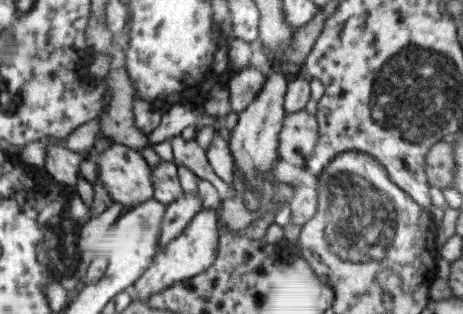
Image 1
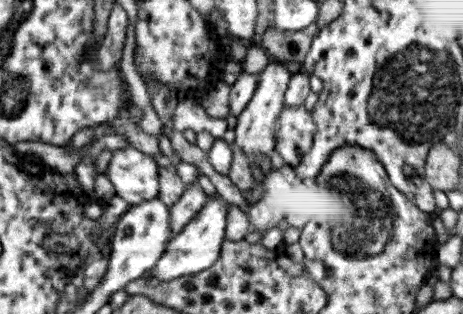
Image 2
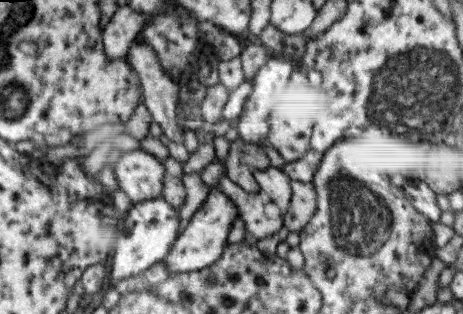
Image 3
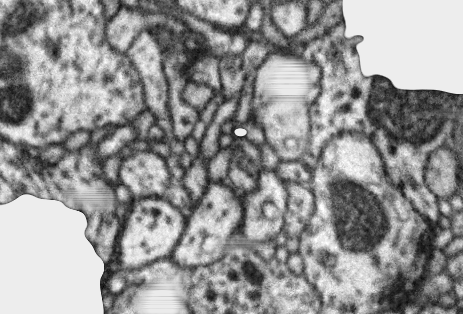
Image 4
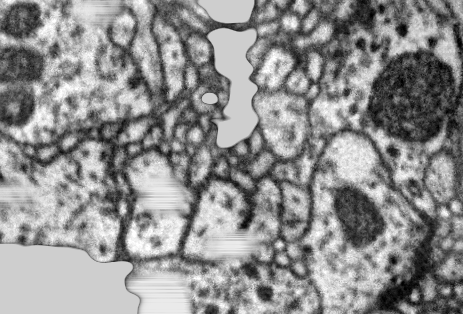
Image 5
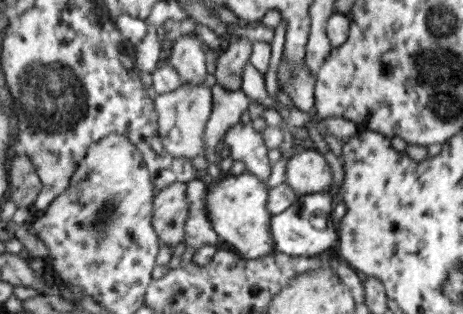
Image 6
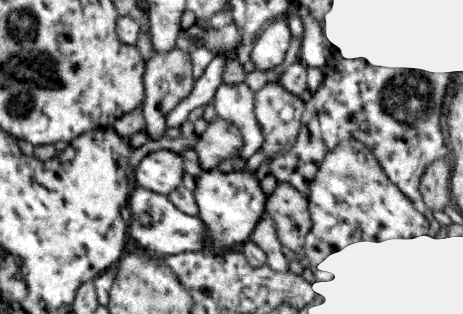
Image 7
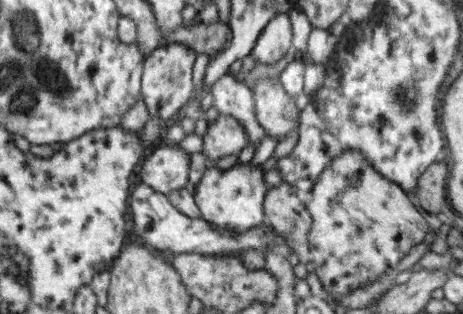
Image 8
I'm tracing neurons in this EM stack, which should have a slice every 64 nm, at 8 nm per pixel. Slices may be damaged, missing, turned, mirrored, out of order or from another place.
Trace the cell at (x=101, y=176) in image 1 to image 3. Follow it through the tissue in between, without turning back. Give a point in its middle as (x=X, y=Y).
(x=138, y=174)

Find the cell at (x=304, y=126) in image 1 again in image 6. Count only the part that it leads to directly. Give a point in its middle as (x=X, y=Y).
(x=183, y=115)

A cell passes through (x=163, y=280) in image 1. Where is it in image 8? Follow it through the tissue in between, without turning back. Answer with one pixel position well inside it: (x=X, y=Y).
(x=232, y=200)

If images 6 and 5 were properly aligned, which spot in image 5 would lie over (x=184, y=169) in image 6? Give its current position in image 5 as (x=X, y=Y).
(x=278, y=169)

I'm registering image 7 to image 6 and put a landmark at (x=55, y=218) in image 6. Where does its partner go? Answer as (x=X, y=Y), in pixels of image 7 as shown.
(x=407, y=218)

